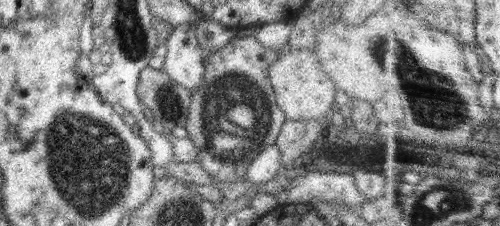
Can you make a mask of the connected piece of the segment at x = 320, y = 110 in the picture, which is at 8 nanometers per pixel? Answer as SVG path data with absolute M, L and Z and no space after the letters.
M292 49L286 56L274 61L268 70L271 86L275 90L275 102L287 120L325 122L336 107L335 83L324 73L313 50Z

